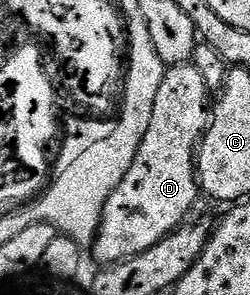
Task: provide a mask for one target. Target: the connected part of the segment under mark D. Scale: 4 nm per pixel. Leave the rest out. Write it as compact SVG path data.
M192 64L168 67L155 95L155 109L147 136L139 144L139 152L127 168L123 180L111 192L103 208L101 227L91 243L98 263L122 262L139 252L147 252L159 240L173 233L190 217L189 209L197 202L199 183L195 155L209 128L211 87L203 80L203 72Z

